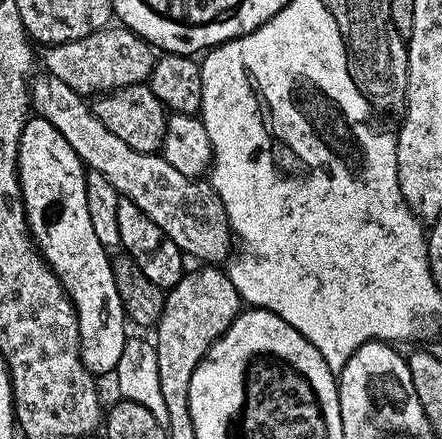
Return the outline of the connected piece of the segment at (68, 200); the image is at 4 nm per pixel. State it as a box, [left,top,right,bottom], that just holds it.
[17,118,127,378]

